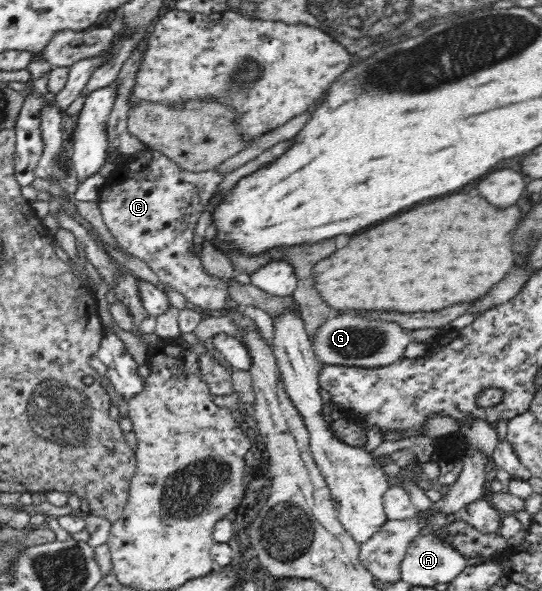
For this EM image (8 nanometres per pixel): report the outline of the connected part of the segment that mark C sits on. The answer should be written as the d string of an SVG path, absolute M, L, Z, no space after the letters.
M147 147L137 157L128 157L128 161L115 168L105 179L97 199L103 221L122 250L146 262L158 276L160 283L182 294L186 301L207 314L223 313L229 305L230 297L226 280L207 274L201 262L201 253L195 252L193 241L198 218L205 210L211 210L214 192L222 179L223 176L214 169L201 173L184 170L168 158L156 156L154 151Z

